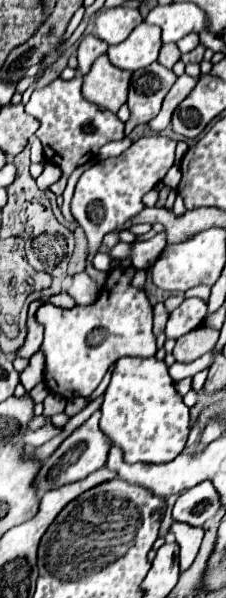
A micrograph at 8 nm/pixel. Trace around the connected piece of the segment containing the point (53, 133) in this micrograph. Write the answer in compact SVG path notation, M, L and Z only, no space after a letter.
M76 75L70 81L58 77L48 87L34 91L30 101L26 103L26 111L40 121L36 137L44 145L44 157L62 167L62 177L54 185L50 185L50 191L54 193L62 193L66 189L66 181L72 175L72 171L92 161L102 145L126 137L124 123L116 117L116 113L100 109L90 101L86 101L80 93L80 87L82 87L82 75L80 77Z

